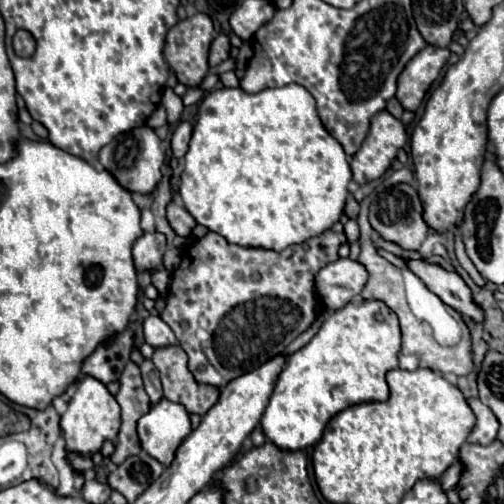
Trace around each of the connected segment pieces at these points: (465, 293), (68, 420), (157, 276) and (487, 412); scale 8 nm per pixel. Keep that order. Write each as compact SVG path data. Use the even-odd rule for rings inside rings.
M409 260L409 268L423 280L423 284L435 292L447 306L473 322L485 322L485 310L473 300L471 288L463 282L457 272L447 272L441 266L427 264L421 260Z
M85 378L75 396L71 398L67 412L61 416L61 430L65 436L65 450L67 454L77 454L81 458L91 458L97 454L103 446L105 440L115 440L117 432L121 426L119 418L119 404L117 400L109 394L107 386L101 384L95 378Z
M159 268L153 276L151 276L151 282L155 284L155 288L159 290L161 296L165 296L169 292L169 284L171 284L171 274L165 270L165 268Z
M469 398L467 402L469 402L469 406L471 406L471 410L473 410L475 418L477 418L477 424L471 430L467 442L481 444L481 446L493 442L497 438L497 428L499 428L499 422L497 422L495 414L479 398Z

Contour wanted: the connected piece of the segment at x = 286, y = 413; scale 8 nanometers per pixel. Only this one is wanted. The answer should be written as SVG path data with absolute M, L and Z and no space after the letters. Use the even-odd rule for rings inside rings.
M361 300L359 306L349 302L347 306L343 306L343 310L329 312L319 332L287 360L285 368L277 376L273 394L261 418L261 428L265 436L283 450L303 450L319 442L323 428L337 412L353 404L385 402L389 398L385 376L389 370L395 370L399 366L399 352L401 352L399 346L401 346L401 328L397 314L393 310L387 310L383 302Z

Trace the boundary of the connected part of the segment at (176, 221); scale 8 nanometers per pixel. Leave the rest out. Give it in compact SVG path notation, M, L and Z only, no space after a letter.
M171 202L167 206L167 218L169 218L171 228L177 232L177 236L183 236L183 238L191 236L191 230L197 226L195 218L179 202Z

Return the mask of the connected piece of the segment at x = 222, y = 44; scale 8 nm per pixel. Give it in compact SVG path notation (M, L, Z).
M219 34L219 36L213 40L213 44L211 44L209 64L211 64L211 66L219 66L223 60L229 58L229 52L231 52L229 36L227 36L227 34Z

